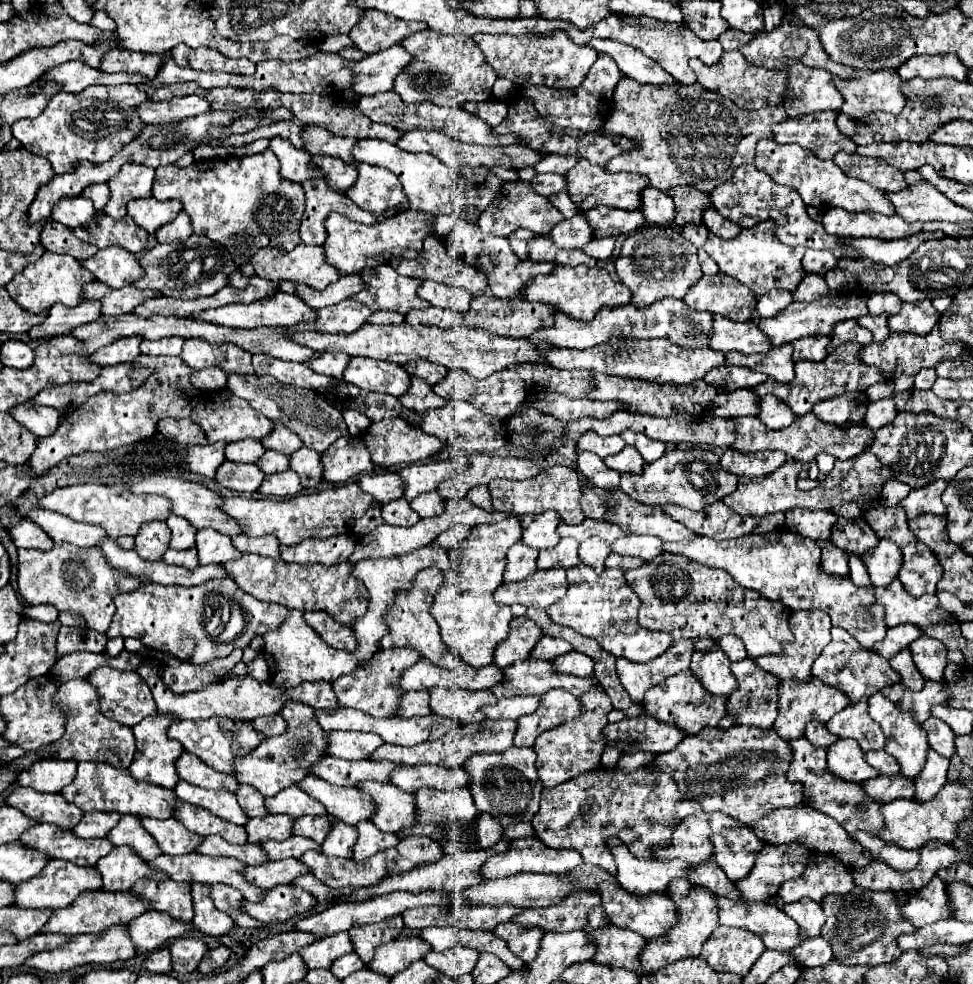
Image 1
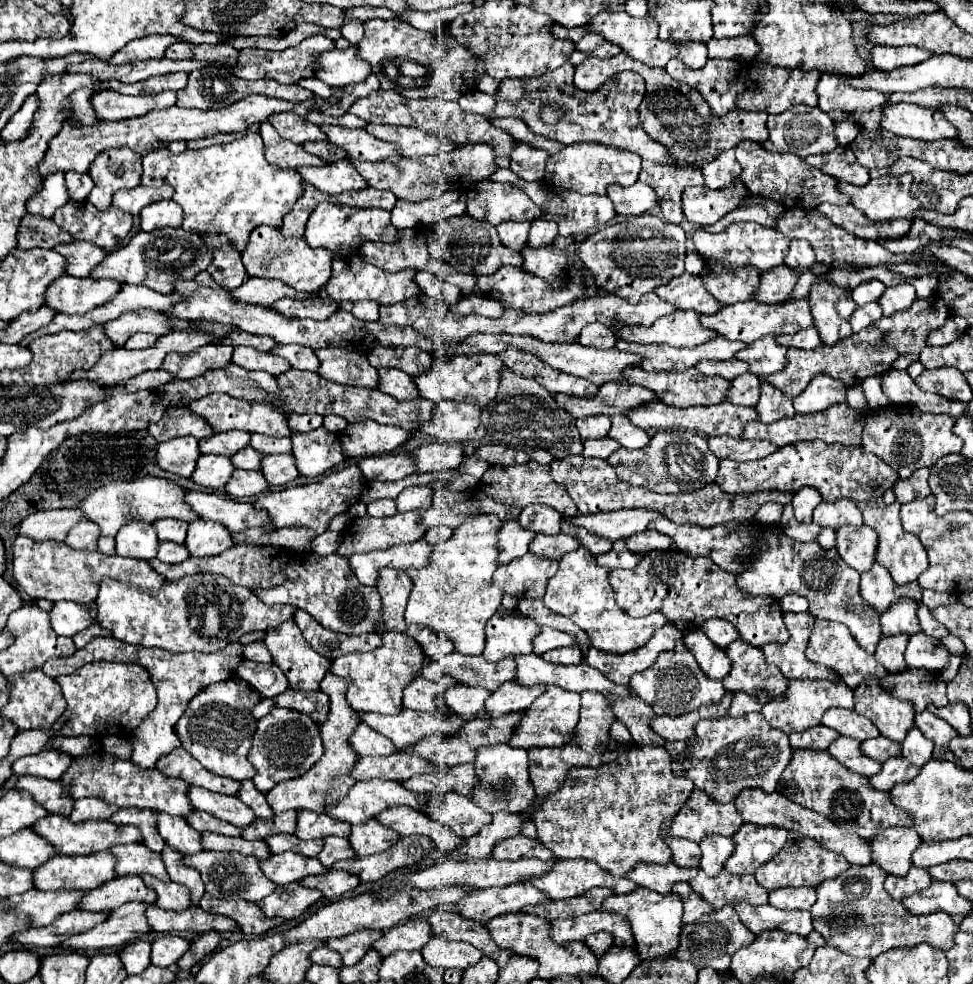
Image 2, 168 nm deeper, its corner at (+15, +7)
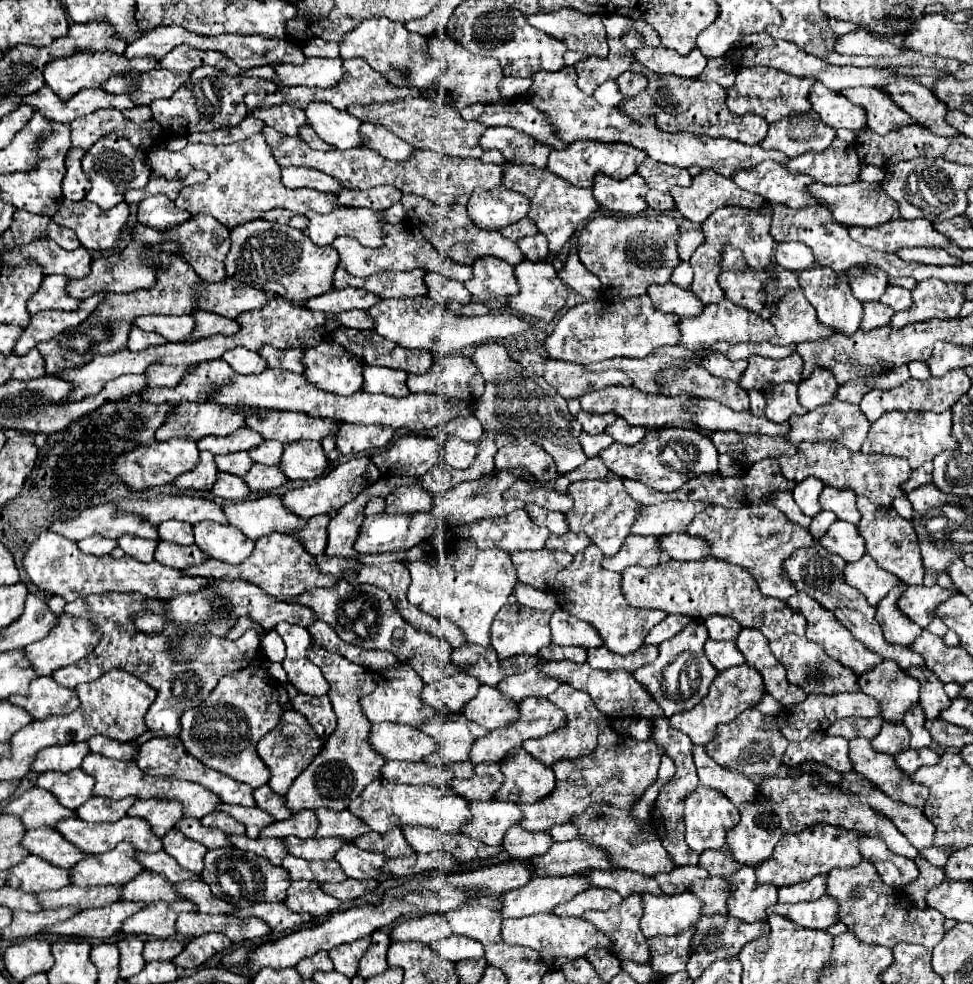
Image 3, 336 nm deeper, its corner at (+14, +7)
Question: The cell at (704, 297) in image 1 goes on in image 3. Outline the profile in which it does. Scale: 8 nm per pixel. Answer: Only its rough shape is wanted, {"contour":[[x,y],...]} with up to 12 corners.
{"contour":[[672,281],[650,285],[648,295],[662,313],[696,317],[702,301]]}

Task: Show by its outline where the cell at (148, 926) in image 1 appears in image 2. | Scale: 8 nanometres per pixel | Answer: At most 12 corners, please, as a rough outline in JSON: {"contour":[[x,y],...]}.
{"contour":[[191,907],[185,911],[147,911],[157,933],[241,931],[223,915]]}

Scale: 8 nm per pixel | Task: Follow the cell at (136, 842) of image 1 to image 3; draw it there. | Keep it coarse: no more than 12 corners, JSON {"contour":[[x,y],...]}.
{"contour":[[136,801],[130,817],[142,817],[164,837],[182,817],[178,801]]}

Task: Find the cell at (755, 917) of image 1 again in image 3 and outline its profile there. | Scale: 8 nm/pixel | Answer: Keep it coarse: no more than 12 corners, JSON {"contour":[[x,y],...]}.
{"contour":[[828,895],[816,903],[766,909],[802,927],[822,931],[834,925],[838,905]]}

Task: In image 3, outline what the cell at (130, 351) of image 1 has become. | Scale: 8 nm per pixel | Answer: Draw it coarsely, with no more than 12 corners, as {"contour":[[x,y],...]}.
{"contour":[[144,315],[134,321],[142,331],[168,341],[184,341],[194,327],[192,315]]}

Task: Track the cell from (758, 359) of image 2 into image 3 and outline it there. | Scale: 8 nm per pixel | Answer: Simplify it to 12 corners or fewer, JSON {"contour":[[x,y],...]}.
{"contour":[[750,357],[744,389],[800,381],[802,359]]}

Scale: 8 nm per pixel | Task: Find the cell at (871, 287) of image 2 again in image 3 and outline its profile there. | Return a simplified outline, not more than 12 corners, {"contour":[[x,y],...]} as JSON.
{"contour":[[878,267],[846,271],[858,301],[878,301],[888,275]]}

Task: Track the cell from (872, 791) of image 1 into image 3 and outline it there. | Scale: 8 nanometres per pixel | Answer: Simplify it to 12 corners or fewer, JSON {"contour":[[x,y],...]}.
{"contour":[[906,749],[894,755],[898,769],[912,775],[938,763],[932,749]]}

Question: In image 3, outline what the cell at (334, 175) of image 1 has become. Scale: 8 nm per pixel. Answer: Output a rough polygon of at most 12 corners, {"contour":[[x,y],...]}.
{"contour":[[310,125],[302,127],[298,135],[312,149],[332,151],[330,143],[312,131]]}

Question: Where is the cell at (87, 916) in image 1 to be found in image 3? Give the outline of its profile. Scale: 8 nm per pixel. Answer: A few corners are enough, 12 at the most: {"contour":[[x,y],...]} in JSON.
{"contour":[[142,871],[120,901],[178,901],[164,877]]}

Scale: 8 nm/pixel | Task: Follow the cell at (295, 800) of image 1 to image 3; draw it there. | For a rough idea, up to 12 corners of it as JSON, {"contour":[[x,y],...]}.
{"contour":[[316,645],[338,717],[284,797],[292,813],[342,811],[380,777],[360,703],[374,677]]}

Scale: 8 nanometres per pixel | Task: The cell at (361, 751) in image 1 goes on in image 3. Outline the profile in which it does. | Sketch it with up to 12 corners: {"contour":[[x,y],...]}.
{"contour":[[376,723],[368,741],[384,759],[422,761],[434,739],[400,723]]}

